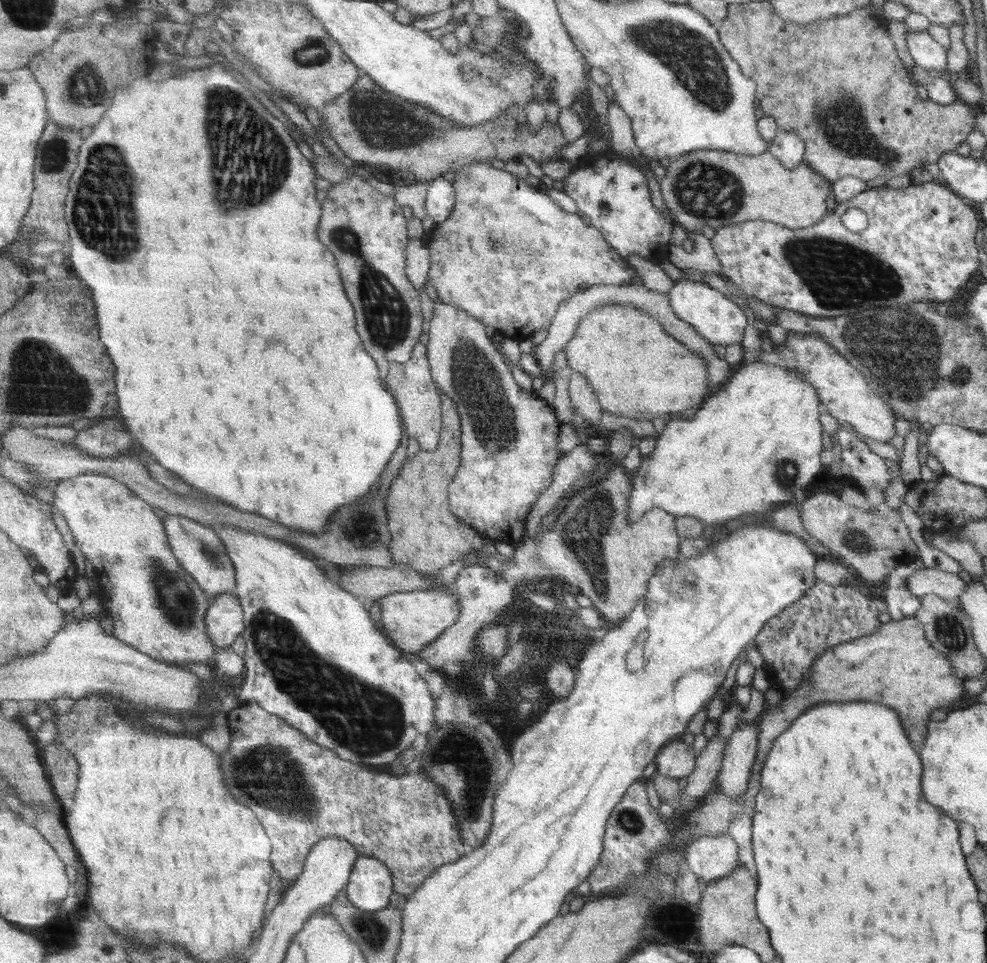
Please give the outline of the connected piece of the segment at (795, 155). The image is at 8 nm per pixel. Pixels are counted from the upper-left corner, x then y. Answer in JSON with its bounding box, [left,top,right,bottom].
[767,129,803,169]

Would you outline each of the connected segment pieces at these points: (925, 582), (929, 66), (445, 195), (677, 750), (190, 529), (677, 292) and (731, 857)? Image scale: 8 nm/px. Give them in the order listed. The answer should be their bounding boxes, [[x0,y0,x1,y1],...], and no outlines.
[[905,566,968,607],[905,29,946,71],[426,176,456,225],[655,738,695,779],[163,515,238,600],[668,279,747,346],[686,833,739,886]]

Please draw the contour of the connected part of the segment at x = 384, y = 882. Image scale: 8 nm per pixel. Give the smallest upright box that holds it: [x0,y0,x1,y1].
[346,855,394,911]

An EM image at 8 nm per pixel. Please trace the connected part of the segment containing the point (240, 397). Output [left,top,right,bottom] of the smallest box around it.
[65,63,405,533]

